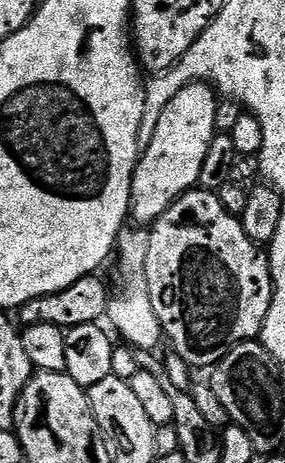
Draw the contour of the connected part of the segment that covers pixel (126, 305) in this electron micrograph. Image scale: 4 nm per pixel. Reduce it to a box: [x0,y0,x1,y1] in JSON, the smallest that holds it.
[106,230,164,353]

